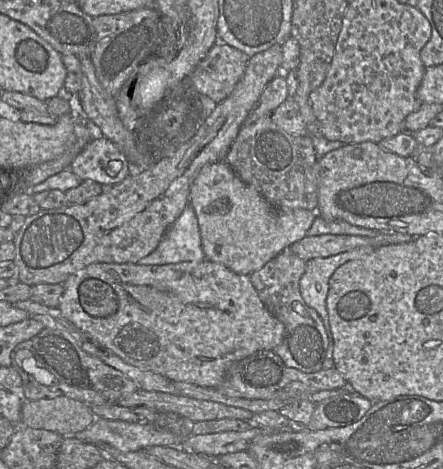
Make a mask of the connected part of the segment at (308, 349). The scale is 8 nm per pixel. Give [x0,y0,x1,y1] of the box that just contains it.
[250,249,328,373]

